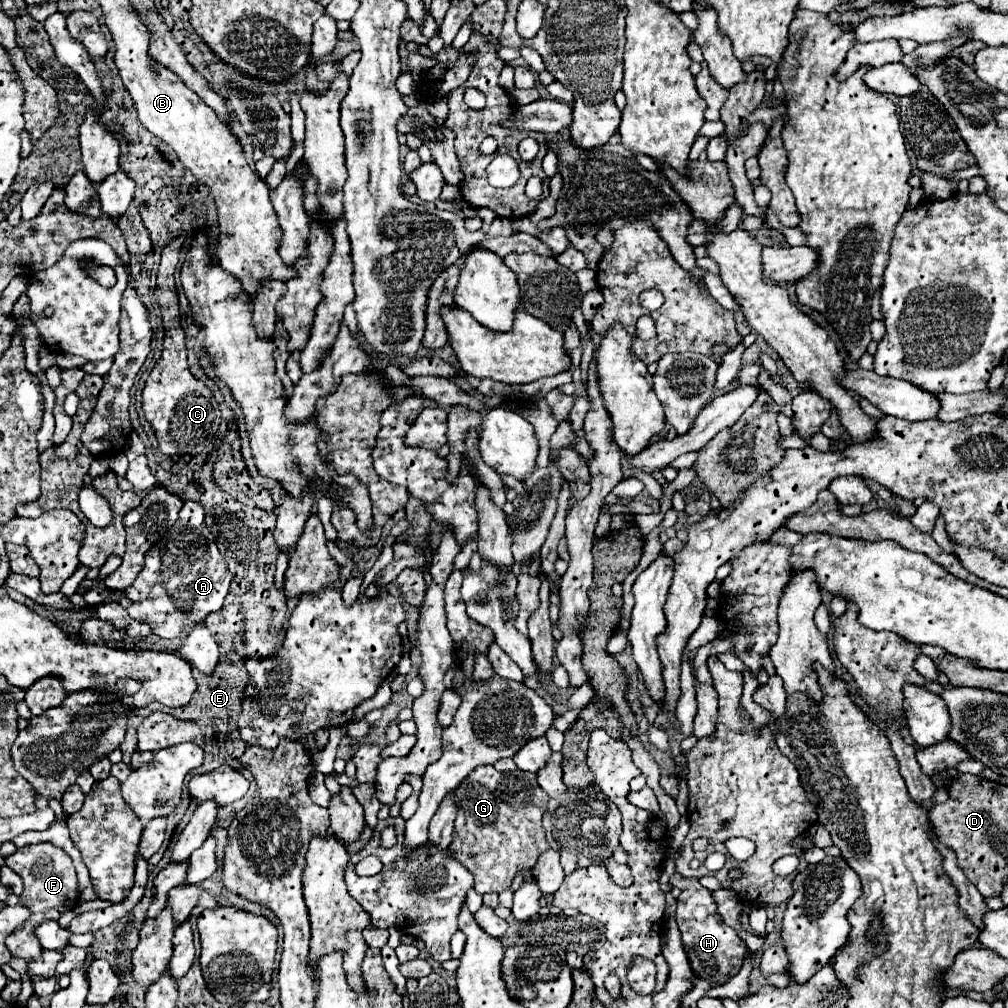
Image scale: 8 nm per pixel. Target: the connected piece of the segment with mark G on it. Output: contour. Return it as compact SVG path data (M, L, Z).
M492 765L476 767L468 775L468 779L460 783L456 791L456 805L458 805L458 815L454 821L454 839L450 843L452 855L474 875L474 889L480 895L502 893L512 885L518 873L532 869L538 857L550 849L542 827L542 815L546 813L548 807L548 795L540 789L536 773L526 773L520 769L502 773Z

